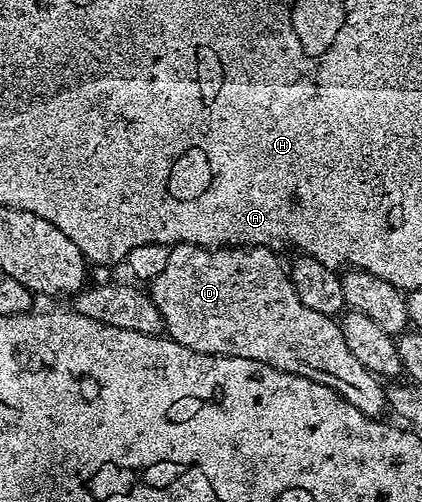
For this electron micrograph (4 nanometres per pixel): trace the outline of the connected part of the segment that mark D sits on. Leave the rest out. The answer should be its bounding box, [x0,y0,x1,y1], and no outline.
[149,245,388,419]

